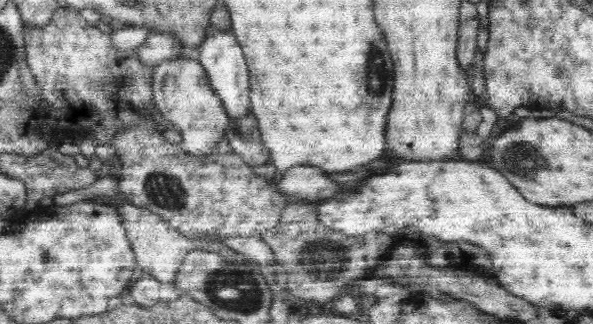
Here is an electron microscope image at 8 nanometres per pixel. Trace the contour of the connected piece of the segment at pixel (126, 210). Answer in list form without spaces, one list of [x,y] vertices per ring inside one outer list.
[[[126,200],[116,202],[115,206],[120,216],[122,216],[122,224],[124,225],[130,247],[134,250],[137,266],[140,266],[144,272],[154,276],[160,282],[174,283],[178,270],[180,270],[184,259],[192,250],[210,250],[210,252],[222,254],[222,258],[228,262],[242,262],[242,260],[246,260],[245,256],[232,251],[232,249],[224,248],[222,250],[220,240],[212,242],[208,238],[204,238],[204,240],[190,240],[184,237],[178,230],[172,227],[172,224],[157,213],[150,212],[149,209],[140,208]]]

